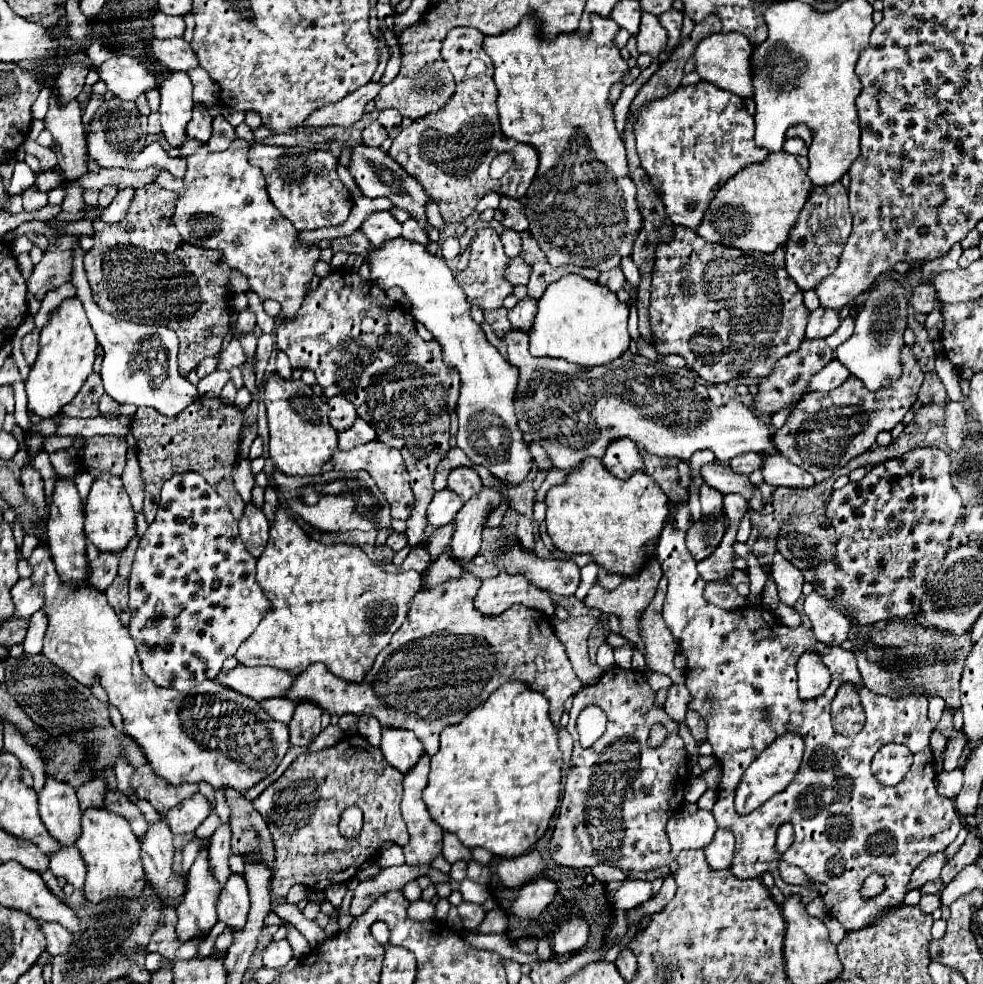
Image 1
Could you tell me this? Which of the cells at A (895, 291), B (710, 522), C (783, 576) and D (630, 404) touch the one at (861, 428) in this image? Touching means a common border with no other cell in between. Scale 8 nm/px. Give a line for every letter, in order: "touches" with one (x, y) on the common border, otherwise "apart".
A: touches (890, 383)
B: apart
C: apart
D: touches (772, 442)

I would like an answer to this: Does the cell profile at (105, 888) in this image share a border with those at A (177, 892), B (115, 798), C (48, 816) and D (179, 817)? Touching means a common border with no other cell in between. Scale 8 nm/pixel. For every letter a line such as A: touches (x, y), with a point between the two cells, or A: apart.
A: touches (142, 861)
B: touches (126, 820)
C: touches (80, 828)
D: apart

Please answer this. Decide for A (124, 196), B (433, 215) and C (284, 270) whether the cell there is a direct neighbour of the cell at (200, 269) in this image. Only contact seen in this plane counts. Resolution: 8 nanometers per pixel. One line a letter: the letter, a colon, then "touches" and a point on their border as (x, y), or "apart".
A: touches (125, 214)
B: apart
C: touches (191, 242)

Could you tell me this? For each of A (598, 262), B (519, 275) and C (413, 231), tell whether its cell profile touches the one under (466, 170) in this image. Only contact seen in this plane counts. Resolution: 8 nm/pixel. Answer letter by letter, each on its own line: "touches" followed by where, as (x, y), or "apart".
A: touches (521, 143)
B: apart
C: apart

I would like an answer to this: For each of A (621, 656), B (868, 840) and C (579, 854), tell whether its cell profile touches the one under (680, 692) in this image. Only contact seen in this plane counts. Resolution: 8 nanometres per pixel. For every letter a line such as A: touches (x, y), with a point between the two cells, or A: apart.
A: apart
B: touches (690, 694)
C: touches (668, 715)

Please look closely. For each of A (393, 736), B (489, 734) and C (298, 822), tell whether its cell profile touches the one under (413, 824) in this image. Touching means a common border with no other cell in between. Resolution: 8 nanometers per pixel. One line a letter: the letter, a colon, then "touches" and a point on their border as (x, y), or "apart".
A: touches (414, 765)
B: touches (424, 801)
C: touches (401, 812)

